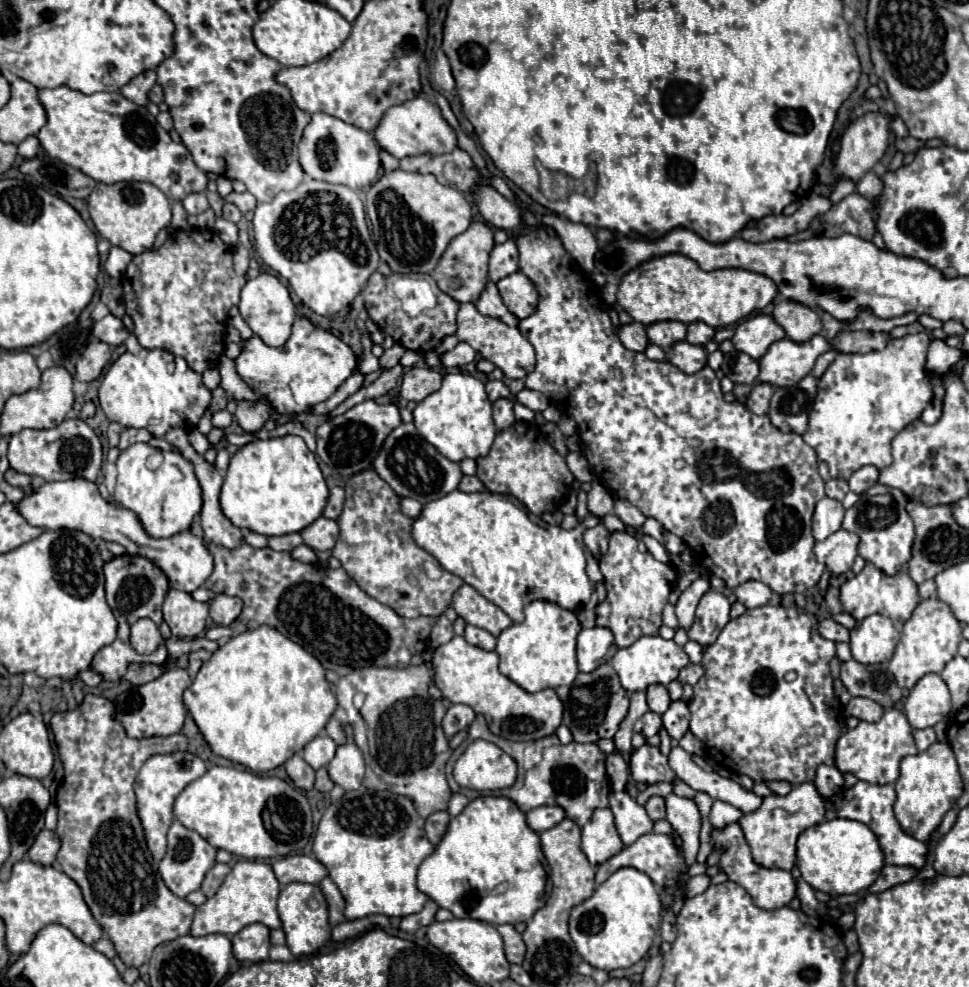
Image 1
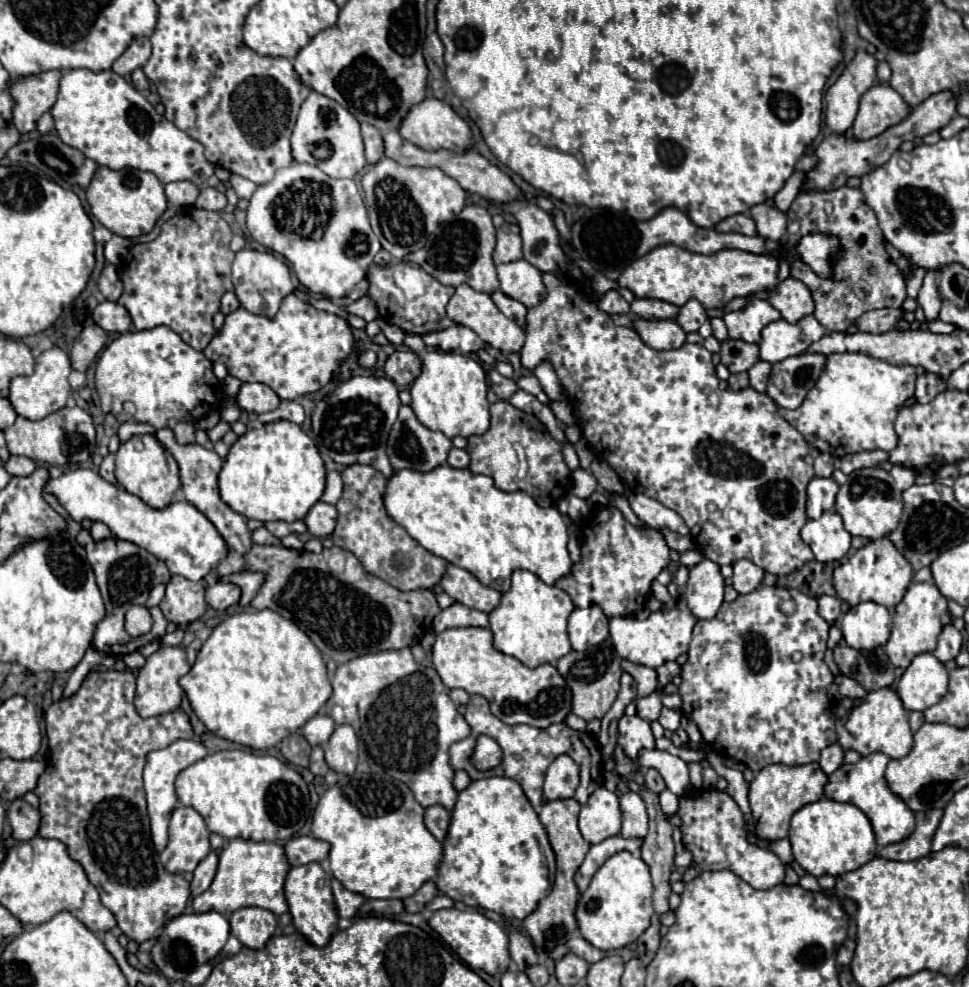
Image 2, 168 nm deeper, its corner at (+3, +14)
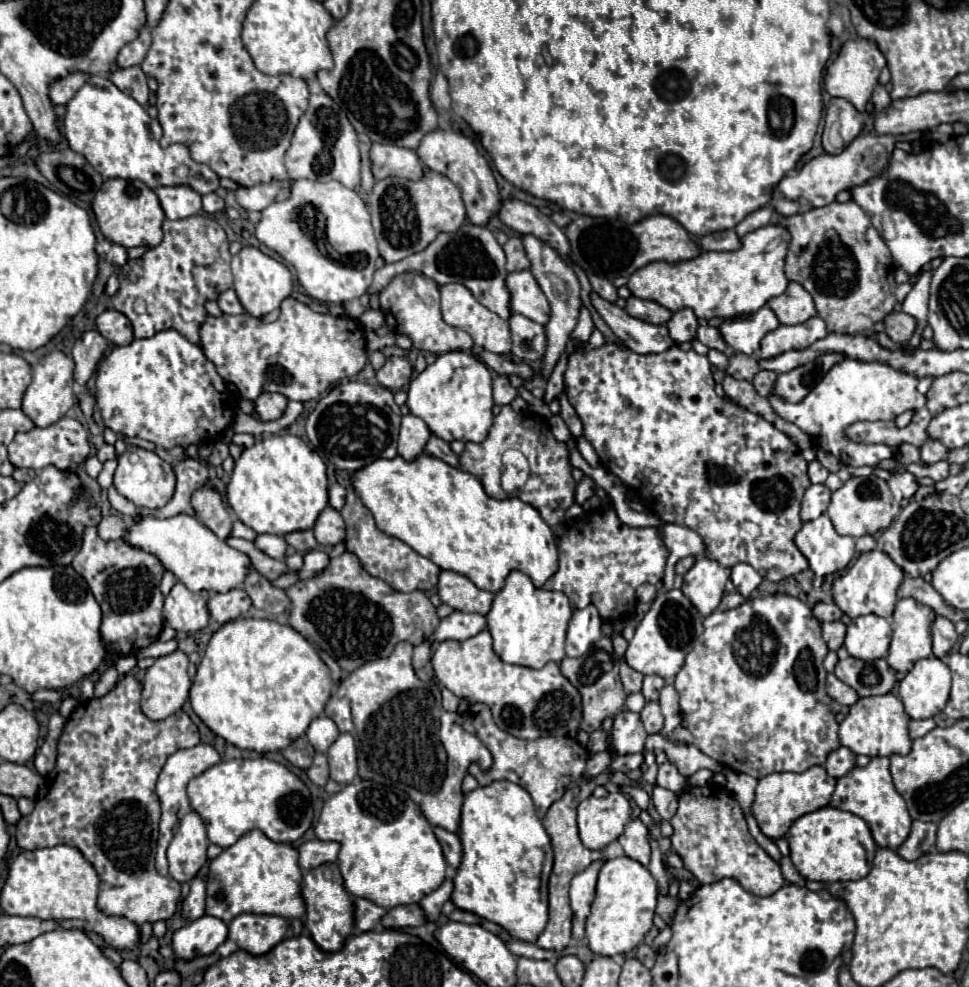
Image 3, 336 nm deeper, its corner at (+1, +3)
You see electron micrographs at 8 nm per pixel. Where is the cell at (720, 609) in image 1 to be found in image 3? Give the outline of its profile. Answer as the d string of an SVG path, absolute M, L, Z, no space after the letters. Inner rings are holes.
M701 557L695 561L695 565L683 575L683 595L699 609L703 617L709 617L713 611L717 611L725 581L729 579L729 571L719 567L717 561L711 561L707 557Z

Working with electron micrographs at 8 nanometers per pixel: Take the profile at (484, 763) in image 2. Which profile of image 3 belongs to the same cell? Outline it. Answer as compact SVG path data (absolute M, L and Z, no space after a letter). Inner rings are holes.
M399 643L389 657L369 661L349 673L331 695L325 715L337 723L341 733L357 729L367 763L367 767L359 767L361 779L399 785L421 807L431 825L455 833L463 803L461 781L468 767L478 763L481 771L487 773L493 759L489 749L475 735L465 733L457 717L443 709L439 685L417 679L411 655L413 645Z

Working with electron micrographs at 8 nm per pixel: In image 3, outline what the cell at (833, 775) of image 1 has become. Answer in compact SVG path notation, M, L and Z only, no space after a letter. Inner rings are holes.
M839 747L837 751L833 751L829 757L827 757L827 763L825 763L825 769L831 777L839 779L843 775L847 775L855 765L855 755L847 749L847 747Z

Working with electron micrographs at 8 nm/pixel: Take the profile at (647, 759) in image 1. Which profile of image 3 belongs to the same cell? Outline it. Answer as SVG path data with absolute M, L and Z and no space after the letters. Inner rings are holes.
M623 709L615 715L613 721L613 747L619 755L643 753L647 741L647 733L637 713Z

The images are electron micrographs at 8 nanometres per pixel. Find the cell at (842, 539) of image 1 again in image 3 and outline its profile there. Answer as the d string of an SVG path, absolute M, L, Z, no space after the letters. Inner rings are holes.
M825 513L803 525L803 529L795 535L795 545L797 543L815 575L837 573L845 569L855 555L855 539L837 535Z

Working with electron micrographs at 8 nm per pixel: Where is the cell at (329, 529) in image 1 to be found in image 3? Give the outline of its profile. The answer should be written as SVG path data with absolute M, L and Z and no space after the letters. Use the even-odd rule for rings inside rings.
M325 507L315 521L313 533L315 533L317 543L323 547L333 547L341 543L345 539L345 523L339 511L335 511L333 507Z

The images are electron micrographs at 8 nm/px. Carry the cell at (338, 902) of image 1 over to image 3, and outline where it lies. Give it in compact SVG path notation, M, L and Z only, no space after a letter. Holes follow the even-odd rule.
M351 897L351 901L355 907L355 927L361 931L371 931L385 915L385 909L379 909L379 905L375 905L373 901L361 897Z

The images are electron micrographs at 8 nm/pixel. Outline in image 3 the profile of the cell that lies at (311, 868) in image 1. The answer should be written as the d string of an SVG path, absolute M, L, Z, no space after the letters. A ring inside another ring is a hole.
M319 839L307 841L299 847L299 867L303 871L311 871L323 863L333 863L337 861L337 853L339 853L339 843L335 841L331 843Z

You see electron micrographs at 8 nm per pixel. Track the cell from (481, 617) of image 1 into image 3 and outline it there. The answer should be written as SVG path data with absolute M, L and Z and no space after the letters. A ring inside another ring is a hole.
M441 571L437 591L441 601L449 607L479 615L487 615L491 611L491 601L495 597L493 593L475 587L467 577L453 571Z

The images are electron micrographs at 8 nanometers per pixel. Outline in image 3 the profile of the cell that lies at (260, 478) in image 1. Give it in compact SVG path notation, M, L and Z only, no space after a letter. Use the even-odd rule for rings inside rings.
M291 433L269 435L263 441L255 443L249 449L243 449L241 457L235 461L235 469L225 489L225 499L229 507L235 511L241 523L251 527L257 533L273 533L287 535L293 531L311 529L315 525L317 515L327 507L327 473L323 459L299 437Z

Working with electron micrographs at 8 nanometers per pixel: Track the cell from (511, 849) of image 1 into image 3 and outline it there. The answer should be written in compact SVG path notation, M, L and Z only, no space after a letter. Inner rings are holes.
M495 781L487 787L479 787L465 795L463 809L461 809L461 825L459 825L459 839L463 845L463 859L461 865L455 869L453 877L453 895L451 901L457 909L475 913L487 921L501 925L513 939L535 943L539 933L547 925L547 911L549 905L541 901L541 863L543 863L543 847L539 837L543 833L543 823L535 815L533 801L529 793L511 783L511 781Z

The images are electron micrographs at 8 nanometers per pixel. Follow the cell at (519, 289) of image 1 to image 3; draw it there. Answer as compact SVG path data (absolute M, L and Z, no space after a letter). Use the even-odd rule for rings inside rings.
M517 271L507 275L507 289L511 293L511 309L527 319L545 325L549 321L549 301L537 285L531 271Z

